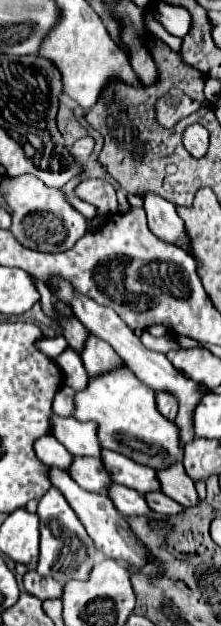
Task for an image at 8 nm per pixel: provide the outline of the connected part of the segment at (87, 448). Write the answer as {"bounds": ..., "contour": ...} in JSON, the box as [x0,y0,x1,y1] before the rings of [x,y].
{"bounds":[51,414,101,456],"contour":[[[51,414],[51,434],[73,454],[73,456],[97,456],[101,446],[97,444],[97,432],[93,422],[79,422],[71,416]]]}

